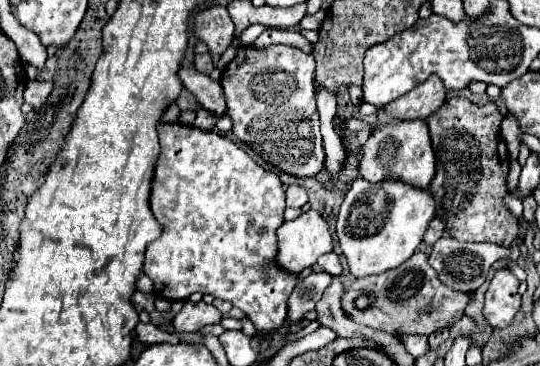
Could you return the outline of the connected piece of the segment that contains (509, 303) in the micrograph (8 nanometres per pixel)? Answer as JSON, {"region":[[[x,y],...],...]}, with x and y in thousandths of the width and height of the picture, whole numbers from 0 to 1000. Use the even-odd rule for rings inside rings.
{"region":[[[920,738],[902,798],[894,863],[913,902],[939,896],[965,842],[965,809],[957,803],[961,765],[943,738]]]}

